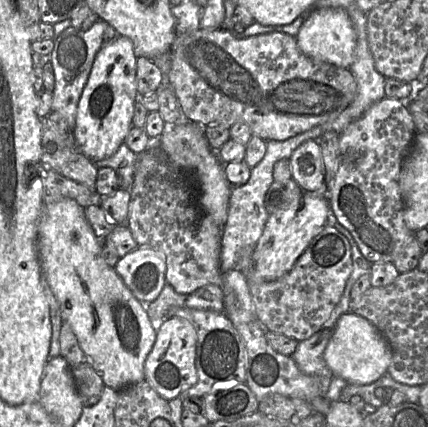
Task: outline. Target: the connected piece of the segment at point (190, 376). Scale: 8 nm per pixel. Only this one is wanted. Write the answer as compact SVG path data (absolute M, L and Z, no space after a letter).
M165 318L157 330L154 345L144 363L145 380L165 400L169 401L189 389L197 381L195 366L197 331L186 319Z

